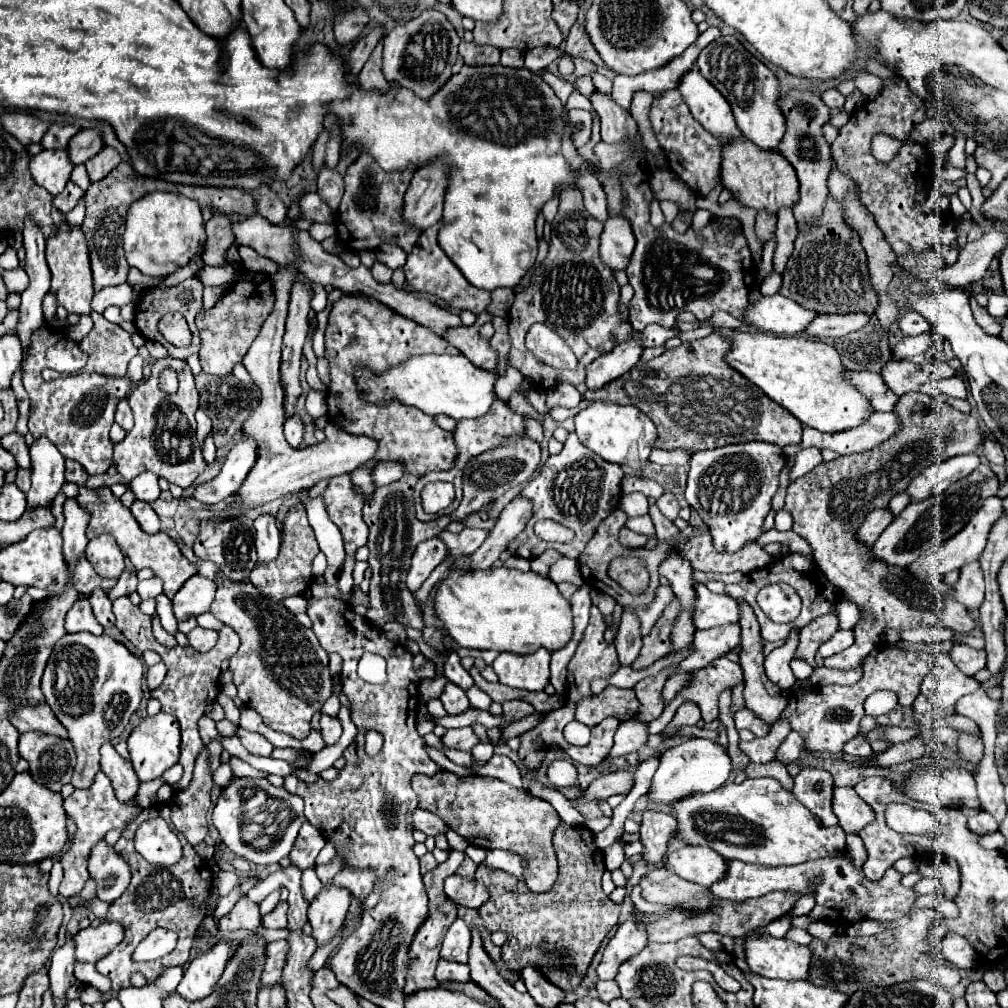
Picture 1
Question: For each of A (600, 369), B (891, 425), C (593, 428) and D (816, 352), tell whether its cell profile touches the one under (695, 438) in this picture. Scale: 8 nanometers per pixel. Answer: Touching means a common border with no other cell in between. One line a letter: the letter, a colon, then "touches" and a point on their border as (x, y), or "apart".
A: touches (612, 380)
B: touches (795, 441)
C: touches (638, 409)
D: touches (752, 382)

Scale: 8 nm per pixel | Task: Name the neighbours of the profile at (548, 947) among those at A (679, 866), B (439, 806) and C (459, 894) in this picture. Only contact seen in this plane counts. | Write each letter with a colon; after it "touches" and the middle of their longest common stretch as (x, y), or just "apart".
A: apart
B: touches (557, 866)
C: touches (486, 889)

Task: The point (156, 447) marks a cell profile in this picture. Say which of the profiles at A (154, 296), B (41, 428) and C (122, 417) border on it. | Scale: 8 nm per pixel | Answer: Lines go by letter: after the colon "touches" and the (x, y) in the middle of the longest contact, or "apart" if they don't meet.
A: touches (177, 357)
B: touches (112, 452)
C: touches (131, 412)

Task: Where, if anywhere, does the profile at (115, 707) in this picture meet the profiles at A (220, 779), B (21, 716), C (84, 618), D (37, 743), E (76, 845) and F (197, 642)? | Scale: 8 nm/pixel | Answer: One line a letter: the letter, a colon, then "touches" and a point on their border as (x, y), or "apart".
A: apart
B: touches (57, 718)
C: touches (85, 631)
D: touches (76, 758)
E: touches (91, 783)
F: apart

